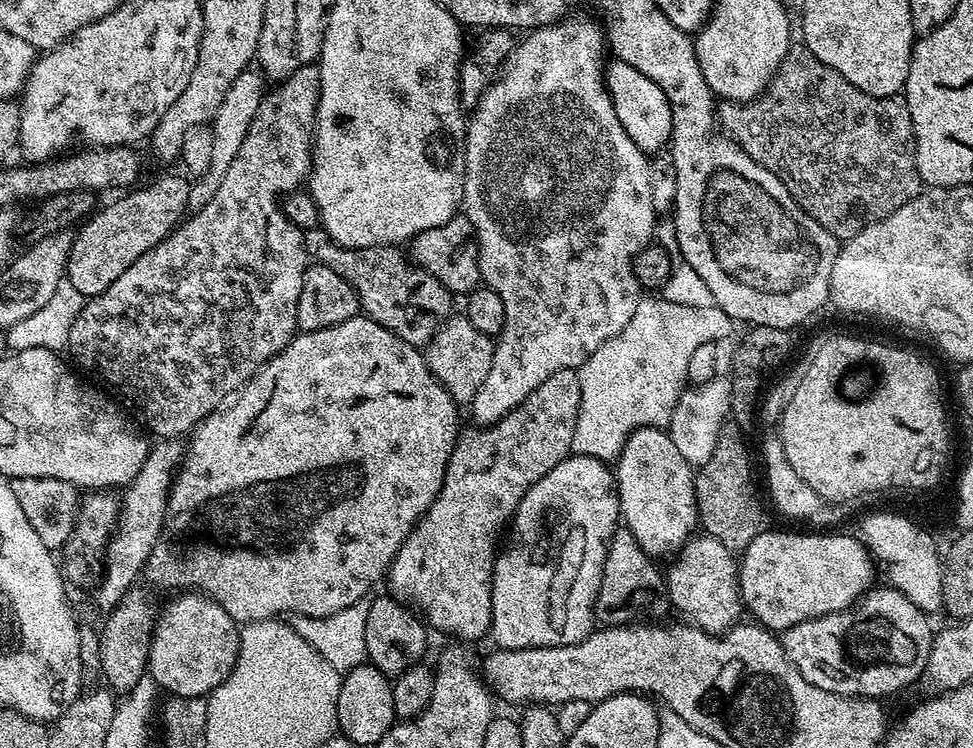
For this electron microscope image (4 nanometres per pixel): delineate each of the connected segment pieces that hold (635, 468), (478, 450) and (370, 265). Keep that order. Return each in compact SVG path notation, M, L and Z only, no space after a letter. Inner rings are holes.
M640 428L632 433L624 444L624 451L618 457L614 468L614 487L620 497L620 511L623 523L628 531L634 534L638 546L647 556L672 558L680 549L693 539L695 528L698 528L696 511L696 476L693 465L678 454L678 446L674 446L671 435L663 428Z
M571 368L558 370L497 424L485 427L477 436L461 435L457 439L448 455L448 469L444 472L440 493L402 542L386 573L387 591L413 613L419 614L429 629L437 628L448 636L457 636L455 639L460 642L480 640L489 635L492 626L492 566L497 557L494 538L503 528L505 531L530 486L568 459L579 409L579 375Z
M387 247L362 248L359 250L332 250L322 257L322 263L330 267L345 281L350 289L354 290L355 297L363 315L369 320L378 322L390 334L402 338L402 342L412 345L413 348L423 349L435 336L440 333L448 317L453 315L453 293L444 288L438 278L434 278L426 269L415 266L407 259L405 261L398 253Z

